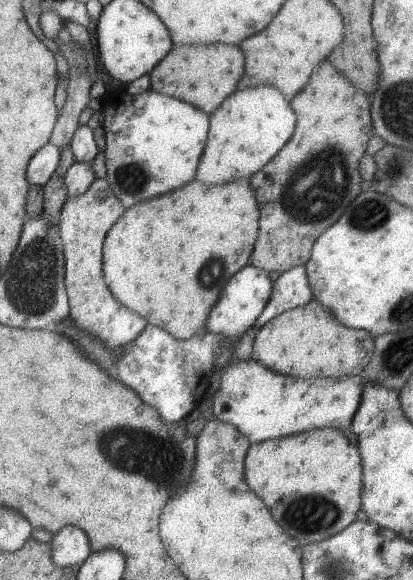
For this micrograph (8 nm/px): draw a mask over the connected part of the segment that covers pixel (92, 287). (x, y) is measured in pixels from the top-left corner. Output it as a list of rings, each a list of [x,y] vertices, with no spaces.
[[[95,177],[85,192],[65,199],[57,224],[64,256],[63,280],[68,298],[68,316],[80,329],[90,332],[107,348],[121,348],[132,341],[148,323],[145,317],[121,304],[103,278],[102,242],[124,209],[105,178]]]

